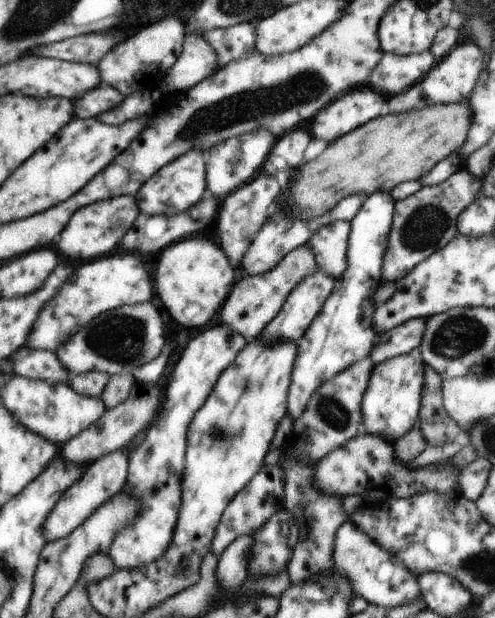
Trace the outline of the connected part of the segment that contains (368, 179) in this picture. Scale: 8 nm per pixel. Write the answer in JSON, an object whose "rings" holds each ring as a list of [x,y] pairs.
{"rings":[[[467,100],[446,105],[429,105],[422,110],[375,118],[371,120],[371,124],[363,124],[363,128],[355,128],[355,132],[347,132],[343,140],[331,142],[317,158],[299,166],[295,170],[295,180],[299,180],[299,184],[295,182],[291,184],[285,202],[291,204],[291,200],[295,200],[295,212],[299,212],[295,220],[307,221],[331,210],[343,196],[361,194],[361,197],[365,198],[374,192],[389,193],[390,189],[399,183],[419,180],[447,155],[453,154],[463,146],[471,124],[473,124],[473,110]]]}

